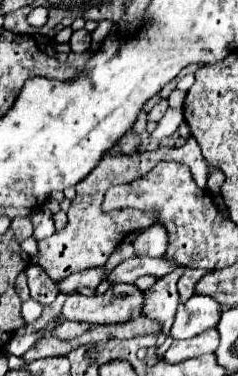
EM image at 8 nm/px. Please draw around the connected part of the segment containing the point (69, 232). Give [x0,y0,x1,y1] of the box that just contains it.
[31,138,209,282]

